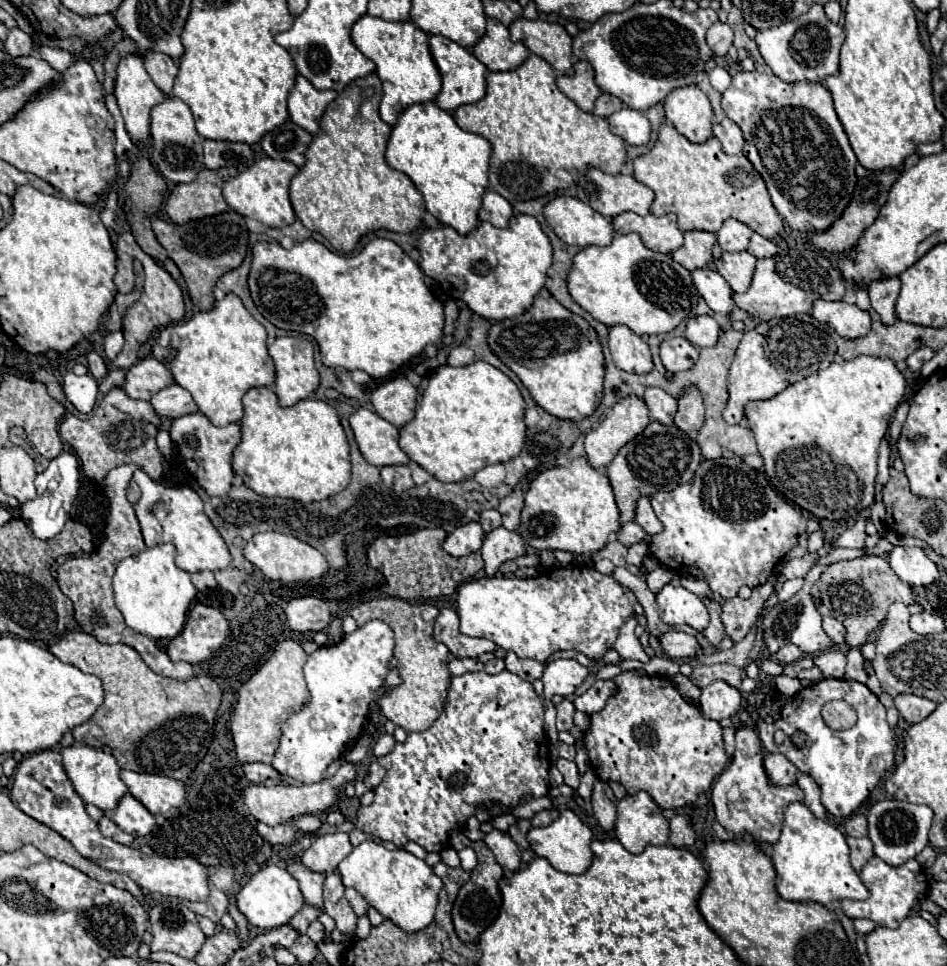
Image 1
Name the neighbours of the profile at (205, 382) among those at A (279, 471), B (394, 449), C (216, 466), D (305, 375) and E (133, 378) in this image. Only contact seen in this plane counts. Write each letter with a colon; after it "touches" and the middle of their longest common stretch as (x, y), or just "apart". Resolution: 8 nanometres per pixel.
A: touches (244, 394)
B: apart
C: touches (215, 424)
D: touches (271, 360)
E: touches (165, 366)

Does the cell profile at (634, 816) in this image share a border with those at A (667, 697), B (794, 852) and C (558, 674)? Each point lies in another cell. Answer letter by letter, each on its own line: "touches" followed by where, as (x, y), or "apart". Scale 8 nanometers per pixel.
A: touches (647, 794)
B: apart
C: apart

